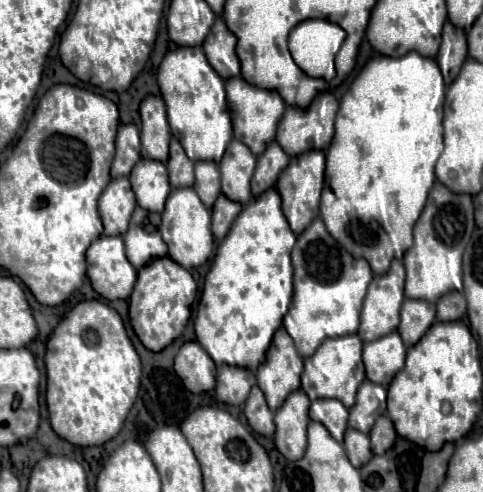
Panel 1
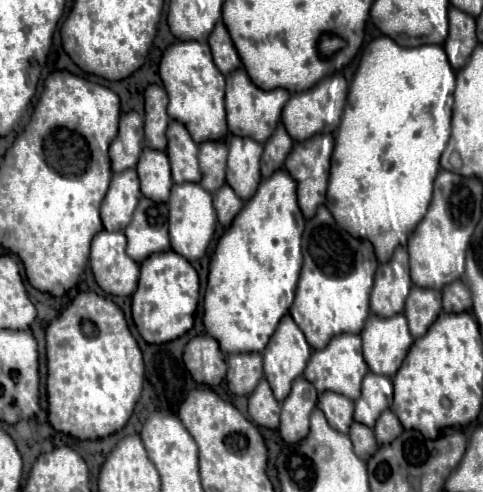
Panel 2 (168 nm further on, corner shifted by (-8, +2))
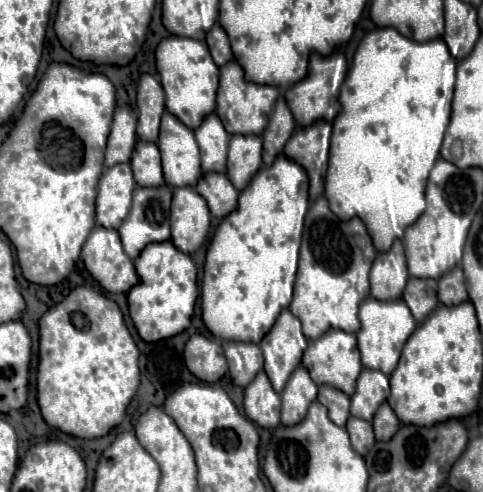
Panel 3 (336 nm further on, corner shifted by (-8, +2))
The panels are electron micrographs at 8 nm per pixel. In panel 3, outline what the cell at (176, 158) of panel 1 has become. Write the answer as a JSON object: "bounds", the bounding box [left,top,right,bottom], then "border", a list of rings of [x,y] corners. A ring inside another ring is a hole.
{"bounds":[156,112,202,188],"border":[[[164,112],[156,144],[162,154],[162,172],[166,184],[174,188],[196,186],[196,180],[202,176],[202,170],[200,150],[194,132],[184,126],[174,114]]]}

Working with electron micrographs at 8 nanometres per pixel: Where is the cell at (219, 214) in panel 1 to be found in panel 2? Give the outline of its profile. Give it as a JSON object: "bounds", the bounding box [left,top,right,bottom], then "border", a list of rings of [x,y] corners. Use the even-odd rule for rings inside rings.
{"bounds":[214,184,244,228],"border":[[[224,184],[224,188],[220,188],[220,192],[214,194],[214,204],[216,204],[216,212],[218,212],[218,222],[224,228],[228,228],[232,224],[232,220],[244,206],[244,202],[232,192],[232,188],[228,188],[228,184]]]}

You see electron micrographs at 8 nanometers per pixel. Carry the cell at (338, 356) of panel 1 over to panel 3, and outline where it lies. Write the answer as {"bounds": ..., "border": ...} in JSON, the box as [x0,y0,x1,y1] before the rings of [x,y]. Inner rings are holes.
{"bounds":[302,328,362,396],"border":[[[334,328],[328,330],[324,336],[308,342],[308,348],[304,350],[304,356],[302,356],[302,364],[304,364],[304,368],[308,368],[312,380],[318,386],[328,384],[350,396],[356,390],[356,380],[362,370],[360,352],[356,348],[356,336],[348,334],[344,330],[334,330]]]}

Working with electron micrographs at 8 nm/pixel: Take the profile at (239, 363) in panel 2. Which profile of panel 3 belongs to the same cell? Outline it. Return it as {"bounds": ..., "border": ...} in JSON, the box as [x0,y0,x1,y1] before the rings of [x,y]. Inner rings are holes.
{"bounds":[224,342,264,386],"border":[[[224,342],[224,356],[236,386],[248,386],[256,372],[260,372],[264,366],[260,348],[254,342]]]}

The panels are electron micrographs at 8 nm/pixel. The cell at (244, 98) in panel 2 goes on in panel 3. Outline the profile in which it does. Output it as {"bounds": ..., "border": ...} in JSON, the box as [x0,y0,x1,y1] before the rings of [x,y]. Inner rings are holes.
{"bounds":[216,60,280,136],"border":[[[230,60],[228,64],[220,66],[216,114],[220,116],[224,128],[228,128],[228,134],[258,134],[260,136],[268,124],[268,116],[272,114],[272,104],[278,100],[278,96],[280,92],[274,86],[246,82],[238,62]]]}

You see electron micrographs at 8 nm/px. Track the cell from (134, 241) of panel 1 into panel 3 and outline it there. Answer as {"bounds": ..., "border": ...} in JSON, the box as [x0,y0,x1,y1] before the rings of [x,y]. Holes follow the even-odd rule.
{"bounds":[118,186,172,258],"border":[[[156,186],[156,188],[136,188],[132,194],[132,208],[118,228],[120,240],[124,244],[124,252],[128,258],[136,258],[146,244],[150,242],[164,242],[170,240],[170,202],[172,202],[172,188]]]}

